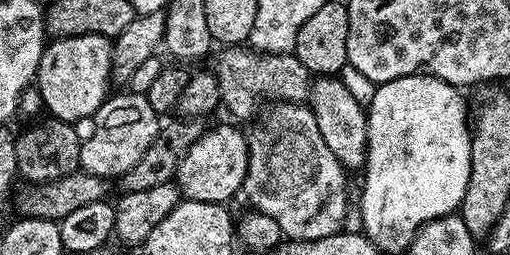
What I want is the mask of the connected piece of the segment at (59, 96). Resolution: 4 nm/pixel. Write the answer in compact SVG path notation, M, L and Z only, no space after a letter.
M75 35L74 37L61 37L48 42L41 56L41 62L37 68L35 87L41 93L42 106L49 109L50 118L78 123L84 119L92 118L97 108L103 104L111 93L109 72L113 66L113 42L103 35Z

